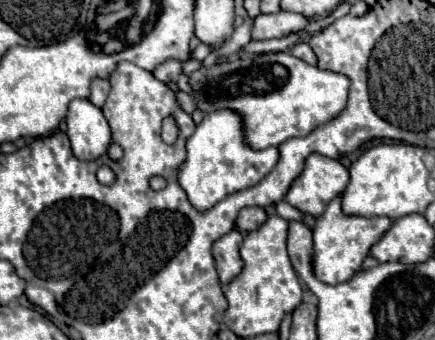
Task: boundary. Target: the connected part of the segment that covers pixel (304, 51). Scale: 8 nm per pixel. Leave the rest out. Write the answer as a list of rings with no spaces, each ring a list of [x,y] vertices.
[[[302,42],[302,44],[296,44],[296,46],[292,48],[292,54],[294,54],[296,58],[300,58],[300,60],[312,64],[312,66],[318,62],[318,60],[316,60],[316,54],[312,52],[312,48],[310,48],[308,44],[304,44],[304,42]]]

